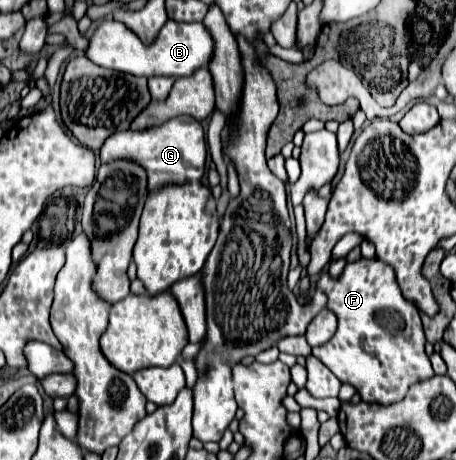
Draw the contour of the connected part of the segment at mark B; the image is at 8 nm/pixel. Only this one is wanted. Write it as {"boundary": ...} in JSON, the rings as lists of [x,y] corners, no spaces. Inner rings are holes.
{"boundary":[[[104,20],[98,24],[94,36],[90,38],[90,46],[86,50],[86,56],[96,62],[98,66],[128,72],[136,76],[188,76],[194,74],[194,70],[207,67],[212,56],[214,56],[214,40],[212,34],[206,30],[202,22],[174,22],[168,20],[162,28],[160,36],[154,44],[144,46],[140,38],[126,28],[122,22],[116,20]]]}

